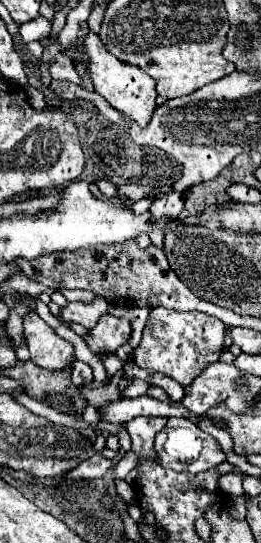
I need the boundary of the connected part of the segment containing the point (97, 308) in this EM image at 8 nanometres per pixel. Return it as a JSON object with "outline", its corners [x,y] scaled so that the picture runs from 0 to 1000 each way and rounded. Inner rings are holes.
{"outline":[[[364,547],[356,558],[257,558],[257,565],[234,569],[234,591],[241,595],[310,595],[318,602],[349,606],[364,591],[410,573],[418,558],[402,547]]]}

